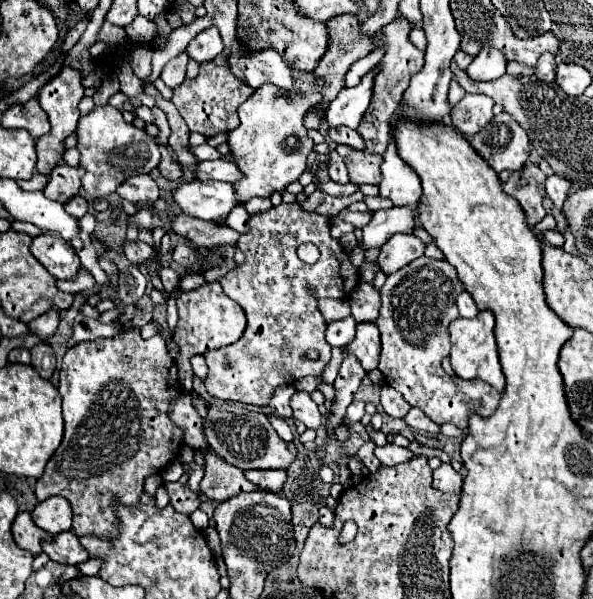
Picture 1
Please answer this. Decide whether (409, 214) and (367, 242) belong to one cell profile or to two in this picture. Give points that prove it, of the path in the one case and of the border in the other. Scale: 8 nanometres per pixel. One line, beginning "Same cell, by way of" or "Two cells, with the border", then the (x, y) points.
Same cell, by way of (388, 226)

